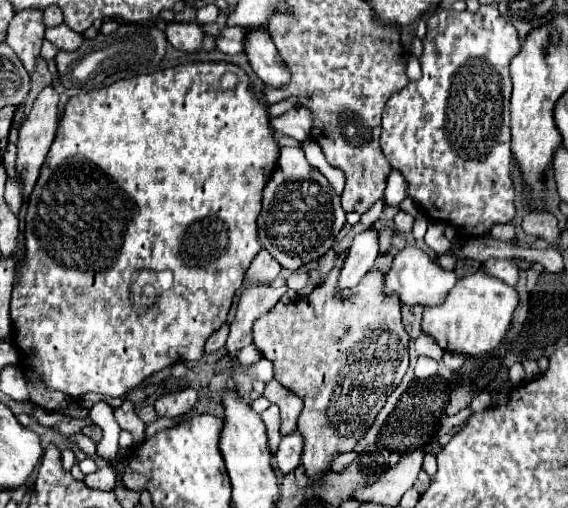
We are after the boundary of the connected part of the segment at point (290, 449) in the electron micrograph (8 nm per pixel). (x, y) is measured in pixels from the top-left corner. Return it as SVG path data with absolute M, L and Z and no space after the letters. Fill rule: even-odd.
M291 433L287 437L281 439L281 445L279 445L279 451L275 455L275 461L277 461L277 469L281 473L291 473L295 471L295 467L299 465L301 461L301 455L299 451L303 447L303 439L299 439L299 433Z

